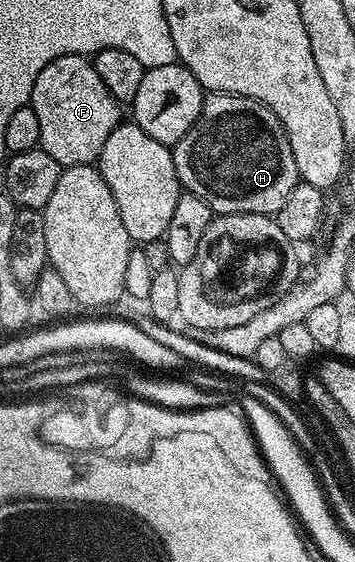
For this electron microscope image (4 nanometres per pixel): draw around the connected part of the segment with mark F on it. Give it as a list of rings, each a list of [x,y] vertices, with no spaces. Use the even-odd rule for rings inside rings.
[[[66,55],[57,57],[37,73],[37,81],[33,85],[33,93],[29,106],[37,113],[37,121],[41,125],[39,147],[59,163],[60,168],[76,167],[78,163],[94,164],[101,153],[101,145],[105,145],[105,137],[121,122],[121,104],[118,99],[105,89],[105,81],[97,77],[94,62],[86,55]]]

